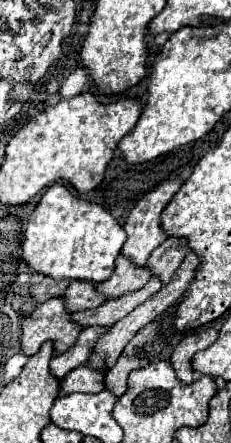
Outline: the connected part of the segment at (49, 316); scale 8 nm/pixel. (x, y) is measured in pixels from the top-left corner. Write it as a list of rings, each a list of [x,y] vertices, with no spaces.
[[[50,298],[22,324],[22,350],[32,356],[46,340],[52,340],[56,352],[66,352],[72,348],[82,330],[84,328],[72,320],[64,298]]]

